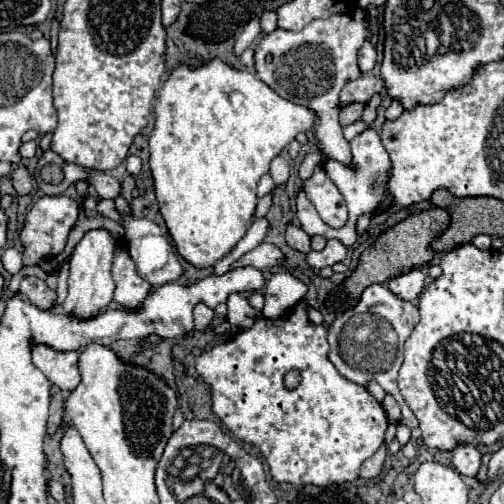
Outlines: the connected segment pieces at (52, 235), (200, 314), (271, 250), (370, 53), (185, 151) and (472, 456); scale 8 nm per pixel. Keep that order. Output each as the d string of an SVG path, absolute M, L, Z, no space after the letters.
M42 196L26 214L26 222L20 228L20 242L24 246L24 266L34 266L44 258L54 258L64 252L70 230L78 220L78 202L68 196Z
M198 302L198 304L194 306L194 320L196 320L196 330L204 330L204 328L208 328L208 326L212 324L212 320L214 320L214 312L212 312L212 308L208 308L206 304Z
M260 244L254 250L246 252L242 258L238 258L230 266L230 270L244 268L244 266L254 266L258 270L264 270L264 268L270 268L270 266L280 264L280 262L282 262L282 252L276 246L272 246L272 244Z
M366 40L364 46L362 46L360 52L358 52L358 66L360 66L360 70L362 70L364 74L370 72L370 70L376 66L376 50L372 48L370 40Z
M220 58L208 60L198 68L174 66L158 90L154 112L156 126L148 138L148 146L160 214L178 252L190 264L198 268L214 266L236 246L252 224L258 204L256 184L268 174L272 158L276 158L298 132L310 130L316 116L312 110L278 96L252 72L236 70Z
M458 444L452 450L452 466L464 476L476 476L482 454L472 444Z

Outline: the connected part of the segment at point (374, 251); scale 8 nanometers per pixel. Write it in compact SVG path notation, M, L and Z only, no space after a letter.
M430 208L418 214L408 216L406 220L398 222L396 226L388 228L378 240L366 248L360 256L360 264L354 270L354 274L344 282L346 290L358 298L370 284L384 284L386 280L406 274L412 268L424 268L430 264L430 260L436 256L436 252L430 248L430 242L442 234L450 224L450 214L444 208Z

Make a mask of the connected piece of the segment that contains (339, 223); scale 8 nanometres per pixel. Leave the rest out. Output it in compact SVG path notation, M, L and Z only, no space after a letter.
M316 166L314 174L304 182L304 192L326 224L332 228L342 228L346 224L348 210L344 198L322 166Z

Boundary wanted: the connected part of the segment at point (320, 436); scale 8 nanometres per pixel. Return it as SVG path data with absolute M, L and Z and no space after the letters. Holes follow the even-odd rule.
M300 300L294 308L290 308L290 312L276 320L262 316L256 318L250 328L240 330L230 340L200 354L196 358L196 370L212 388L212 412L238 440L248 442L262 452L274 482L288 482L294 486L354 482L358 480L362 462L382 446L388 416L382 404L368 394L364 386L340 376L340 372L328 360L328 330L326 326L316 326L310 322L308 308L308 302ZM290 370L296 370L302 376L300 384L292 390L284 386L284 376Z

